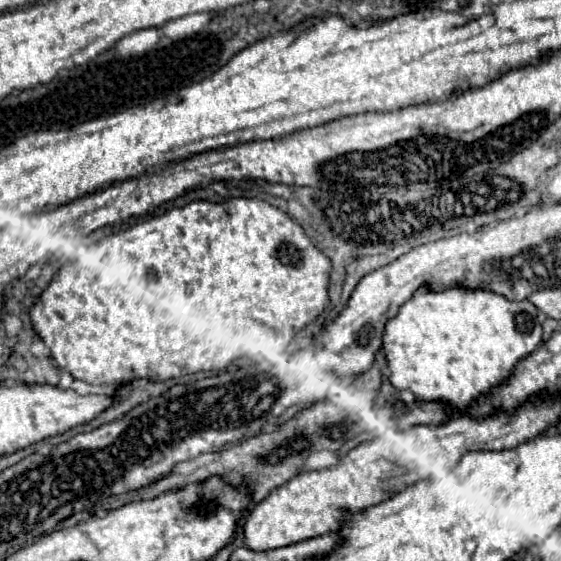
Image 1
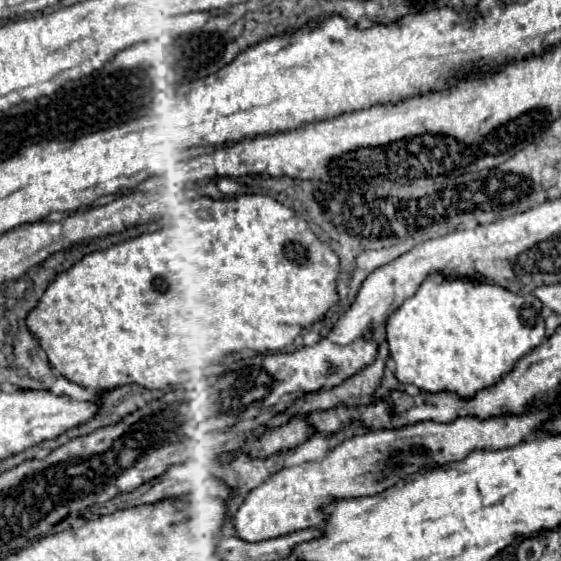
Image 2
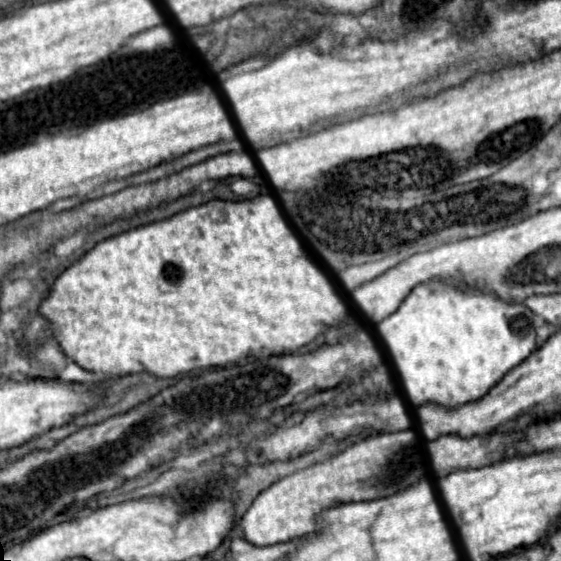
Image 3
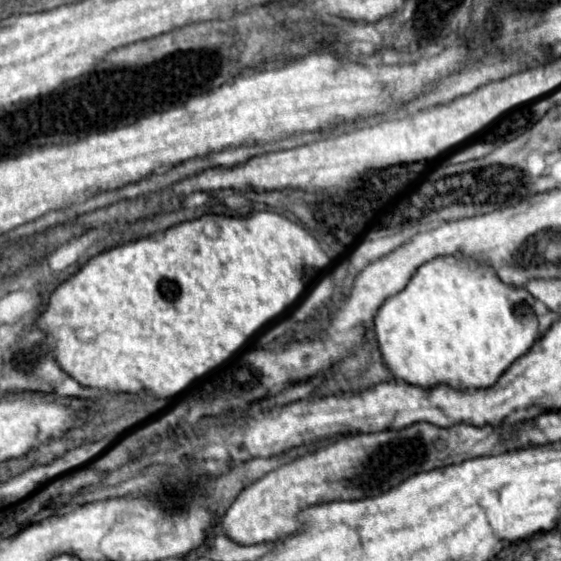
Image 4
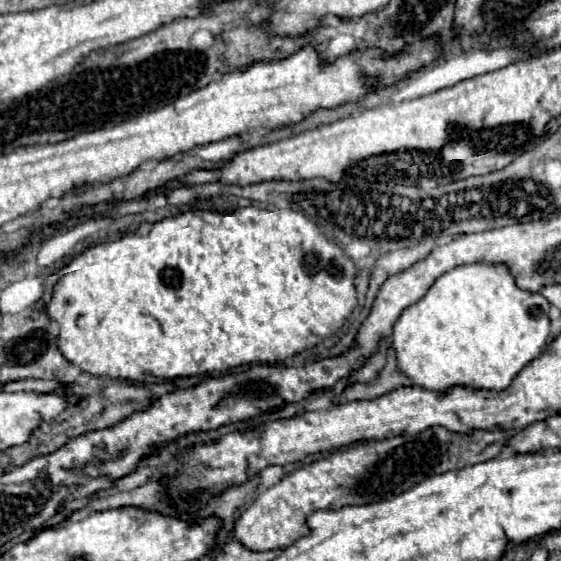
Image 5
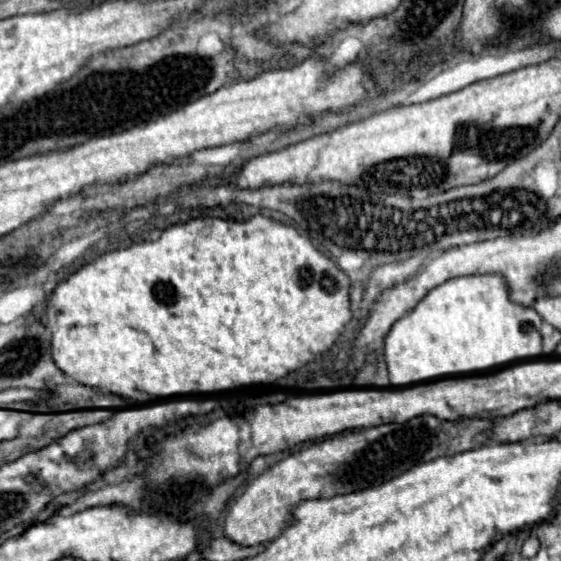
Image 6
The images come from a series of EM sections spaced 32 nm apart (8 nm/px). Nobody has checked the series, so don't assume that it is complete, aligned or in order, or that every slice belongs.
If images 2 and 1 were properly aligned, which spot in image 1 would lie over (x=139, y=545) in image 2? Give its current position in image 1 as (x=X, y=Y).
(x=144, y=541)

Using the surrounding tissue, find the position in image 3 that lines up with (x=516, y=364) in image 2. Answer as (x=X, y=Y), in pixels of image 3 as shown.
(x=505, y=377)

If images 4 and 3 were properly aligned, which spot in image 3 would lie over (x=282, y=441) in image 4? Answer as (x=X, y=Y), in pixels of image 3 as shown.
(x=301, y=446)

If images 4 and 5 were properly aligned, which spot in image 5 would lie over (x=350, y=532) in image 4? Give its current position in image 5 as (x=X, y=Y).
(x=363, y=534)

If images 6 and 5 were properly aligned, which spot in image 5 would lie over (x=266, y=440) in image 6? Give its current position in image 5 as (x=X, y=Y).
(x=276, y=452)

